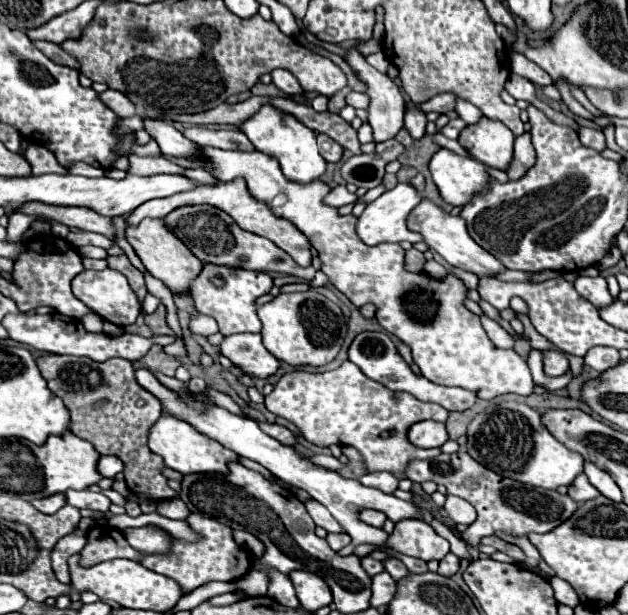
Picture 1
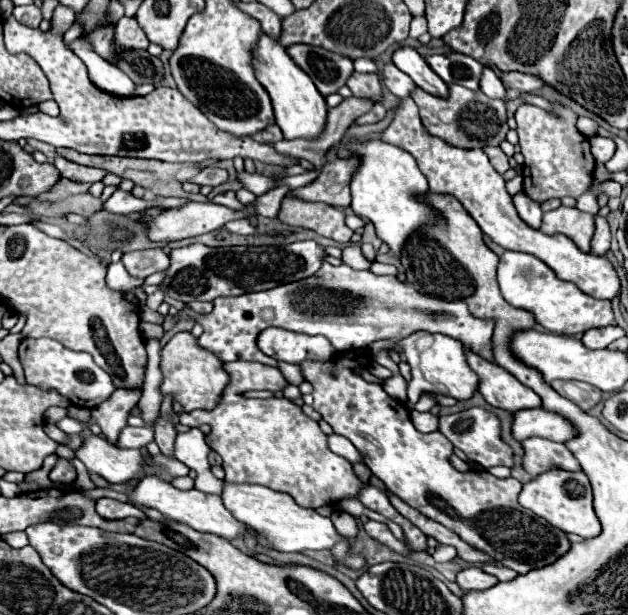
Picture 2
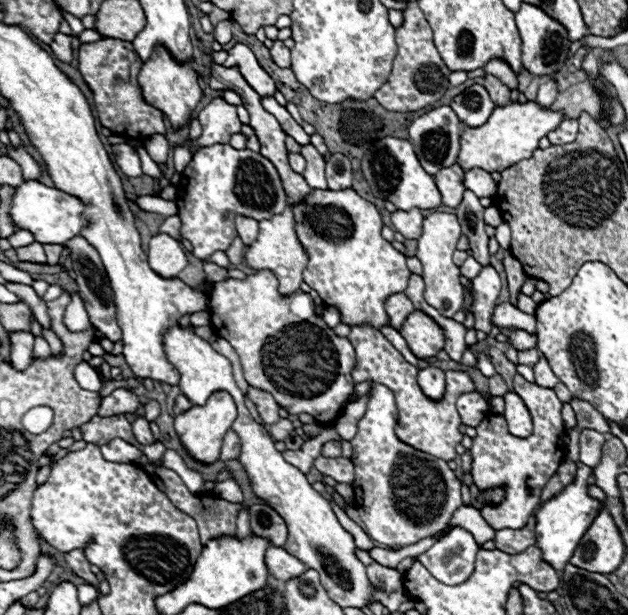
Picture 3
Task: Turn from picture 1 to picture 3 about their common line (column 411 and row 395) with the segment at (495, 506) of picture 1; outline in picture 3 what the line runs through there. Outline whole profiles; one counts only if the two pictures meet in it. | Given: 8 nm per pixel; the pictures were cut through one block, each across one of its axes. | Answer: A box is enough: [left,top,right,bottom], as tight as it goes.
[456,392,488,426]

